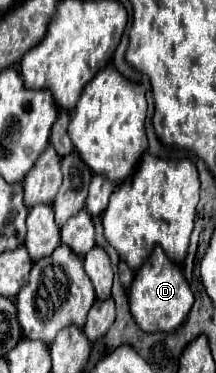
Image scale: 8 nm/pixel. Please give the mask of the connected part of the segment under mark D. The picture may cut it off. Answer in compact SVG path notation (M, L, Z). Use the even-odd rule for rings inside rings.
M159 246L145 260L145 264L137 270L131 290L129 290L129 306L131 306L131 314L137 326L143 332L173 332L185 322L193 306L193 292L181 268L175 262L171 262Z

